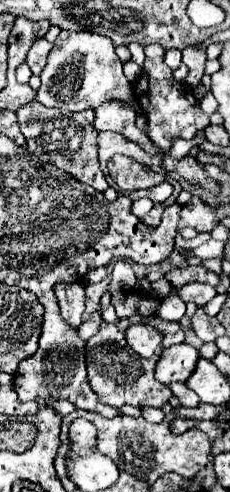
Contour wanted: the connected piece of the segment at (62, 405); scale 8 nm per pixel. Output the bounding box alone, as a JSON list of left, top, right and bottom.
[47,399,76,417]

